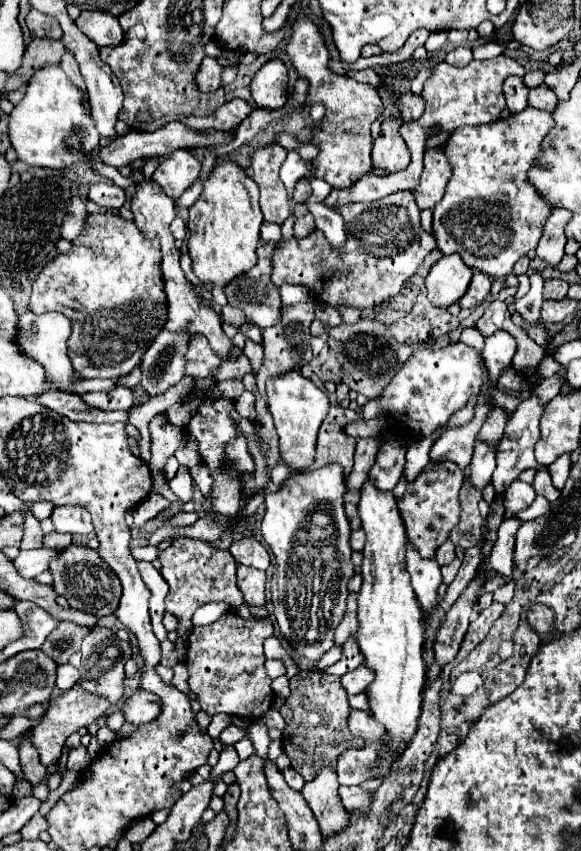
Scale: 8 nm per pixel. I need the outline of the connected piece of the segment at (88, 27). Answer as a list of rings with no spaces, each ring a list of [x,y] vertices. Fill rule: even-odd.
[[[82,12],[76,26],[96,44],[96,46],[116,46],[124,38],[124,30],[112,14],[104,12]]]

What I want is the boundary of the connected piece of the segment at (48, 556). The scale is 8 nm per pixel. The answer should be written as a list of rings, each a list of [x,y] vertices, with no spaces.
[[[36,548],[36,550],[22,550],[14,558],[16,570],[24,578],[36,578],[40,572],[48,570],[50,562],[58,556],[58,548]]]

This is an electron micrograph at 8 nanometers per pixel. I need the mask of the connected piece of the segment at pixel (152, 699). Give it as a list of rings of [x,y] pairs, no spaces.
[[[136,690],[120,708],[120,712],[124,714],[124,720],[128,724],[146,724],[152,722],[152,718],[156,718],[156,714],[160,714],[160,702],[152,692],[146,690]]]

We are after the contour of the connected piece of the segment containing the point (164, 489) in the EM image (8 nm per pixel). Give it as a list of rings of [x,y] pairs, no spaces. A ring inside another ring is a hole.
[[[162,473],[153,475],[153,492],[160,494],[169,501],[176,501],[178,497],[173,494]]]

